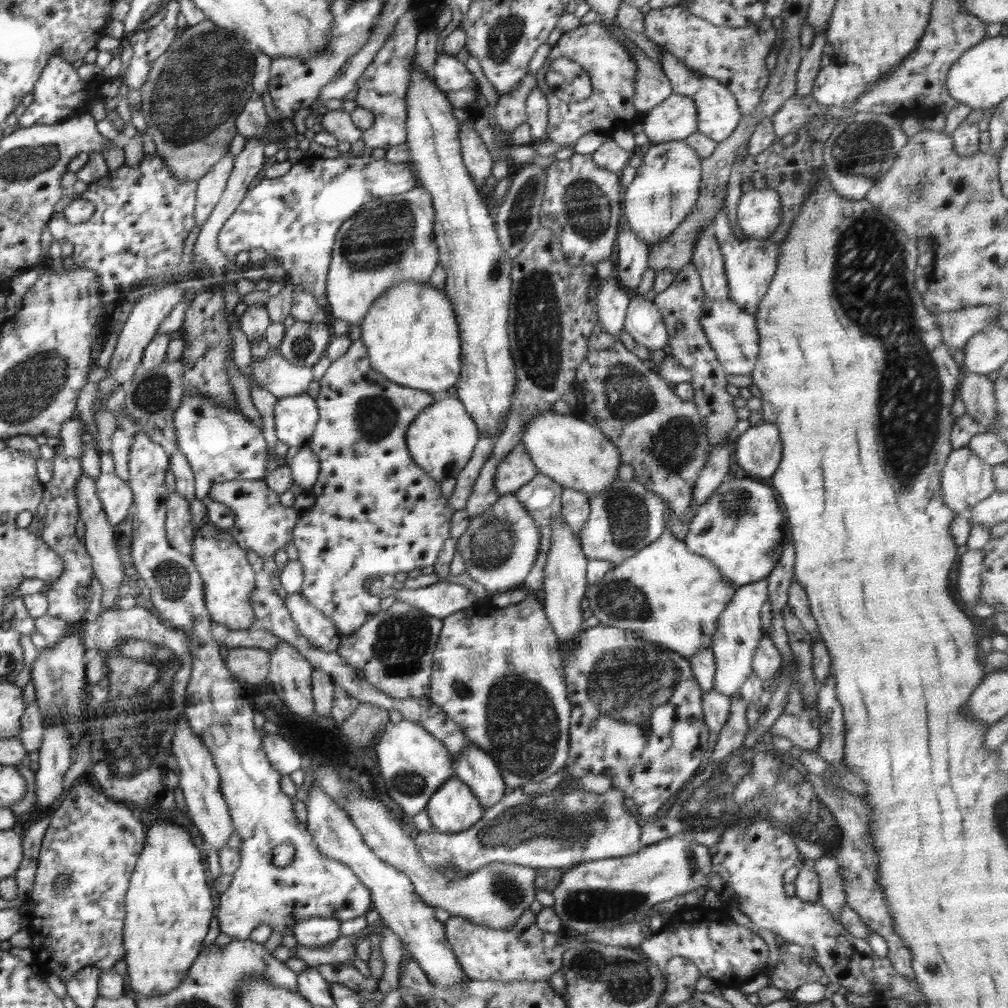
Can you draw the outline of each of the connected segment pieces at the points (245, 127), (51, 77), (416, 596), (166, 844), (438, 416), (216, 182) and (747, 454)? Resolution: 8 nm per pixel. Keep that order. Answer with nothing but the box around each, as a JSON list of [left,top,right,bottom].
[[235,91,270,140],[17,55,94,128],[394,580,477,619],[125,820,216,997],[406,395,479,481],[194,151,234,228],[735,422,783,482]]

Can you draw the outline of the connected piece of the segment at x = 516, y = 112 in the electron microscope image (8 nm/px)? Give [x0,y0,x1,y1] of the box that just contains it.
[494,73,536,136]

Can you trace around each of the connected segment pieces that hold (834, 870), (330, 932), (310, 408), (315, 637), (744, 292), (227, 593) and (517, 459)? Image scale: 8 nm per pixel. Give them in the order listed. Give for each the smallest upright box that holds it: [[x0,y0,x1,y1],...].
[[813,856,846,921],[294,917,342,949],[274,393,319,448],[284,592,341,652],[712,206,780,317],[189,501,256,630],[494,443,539,494]]

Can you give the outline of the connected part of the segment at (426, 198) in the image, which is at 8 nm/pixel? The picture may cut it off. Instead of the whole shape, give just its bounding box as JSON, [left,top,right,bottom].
[326,187,439,325]

